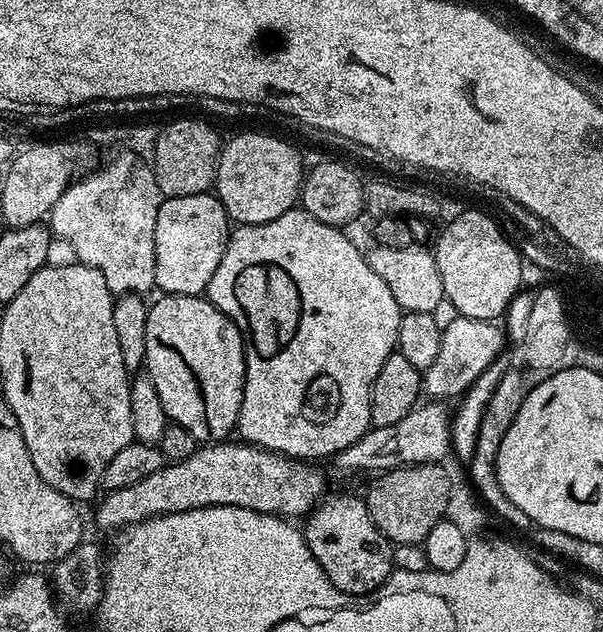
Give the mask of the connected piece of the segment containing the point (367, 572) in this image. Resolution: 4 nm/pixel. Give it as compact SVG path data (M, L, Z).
M348 495L334 499L325 498L307 516L306 522L308 524L303 524L302 527L306 545L310 553L314 553L318 565L322 565L326 577L330 577L330 581L336 586L337 592L346 595L368 595L376 591L392 575L394 570L393 544L380 532L378 525L374 525L368 512L368 504L363 498L351 499Z

